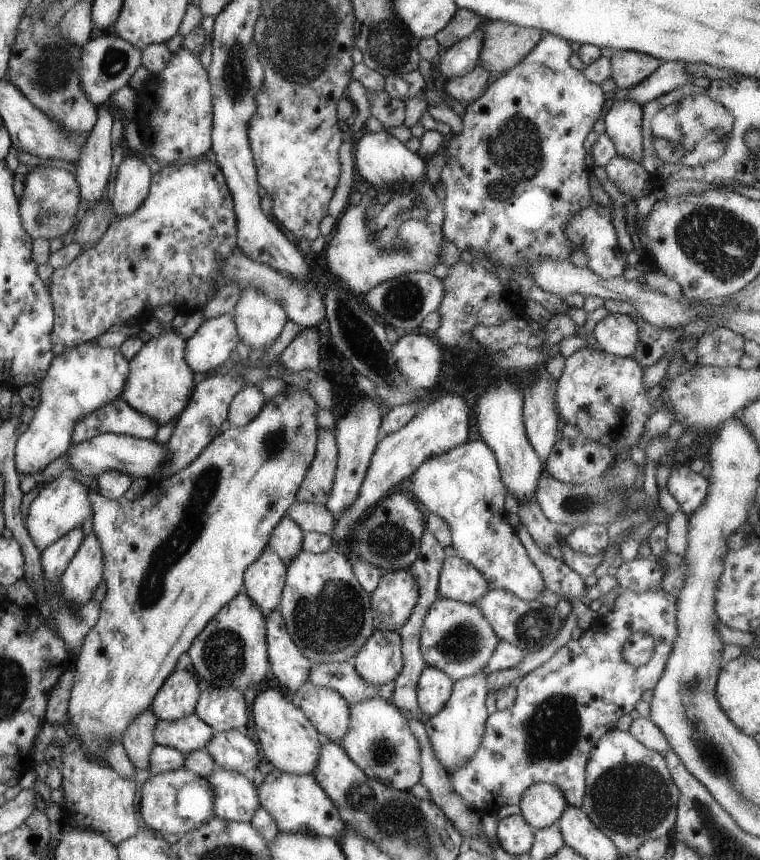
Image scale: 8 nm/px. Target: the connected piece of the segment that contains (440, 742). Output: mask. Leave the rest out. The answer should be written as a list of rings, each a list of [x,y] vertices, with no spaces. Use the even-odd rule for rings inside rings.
[[[482,671],[477,672],[459,681],[454,681],[450,698],[444,708],[439,710],[438,714],[426,718],[424,723],[431,748],[447,773],[448,769],[463,767],[477,753],[482,737],[485,735],[485,722],[489,717],[486,709],[488,694],[487,675]]]

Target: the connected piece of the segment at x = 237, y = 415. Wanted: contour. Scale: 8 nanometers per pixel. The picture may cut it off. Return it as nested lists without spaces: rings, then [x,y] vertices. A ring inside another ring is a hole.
[[[246,384],[230,403],[229,422],[234,427],[241,427],[246,423],[252,422],[262,410],[266,401],[266,398],[258,386]]]

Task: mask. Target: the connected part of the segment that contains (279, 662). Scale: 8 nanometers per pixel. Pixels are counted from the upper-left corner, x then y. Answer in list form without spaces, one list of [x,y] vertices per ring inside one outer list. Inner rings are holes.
[[[278,608],[265,615],[265,621],[267,653],[274,676],[283,684],[282,689],[300,691],[302,683],[307,682],[314,662],[294,644]]]

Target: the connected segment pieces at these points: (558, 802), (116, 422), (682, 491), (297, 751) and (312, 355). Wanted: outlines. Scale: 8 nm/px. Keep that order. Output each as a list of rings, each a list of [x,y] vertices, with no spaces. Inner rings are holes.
[[[546,783],[529,786],[519,802],[521,815],[536,831],[556,824],[566,805],[565,794],[557,786]]]
[[[122,396],[99,406],[90,414],[82,417],[71,434],[74,445],[90,441],[102,433],[130,435],[134,438],[155,440],[158,425],[151,418],[134,410]]]
[[[683,462],[672,467],[666,488],[679,500],[680,509],[690,516],[706,498],[708,487],[708,479],[692,471],[688,462]]]
[[[267,687],[252,701],[254,733],[262,744],[270,767],[294,774],[313,774],[324,739],[313,722],[302,712],[297,702],[288,700],[282,690]]]
[[[315,327],[300,328],[296,337],[279,356],[282,364],[293,372],[315,369],[320,363],[320,334]]]

